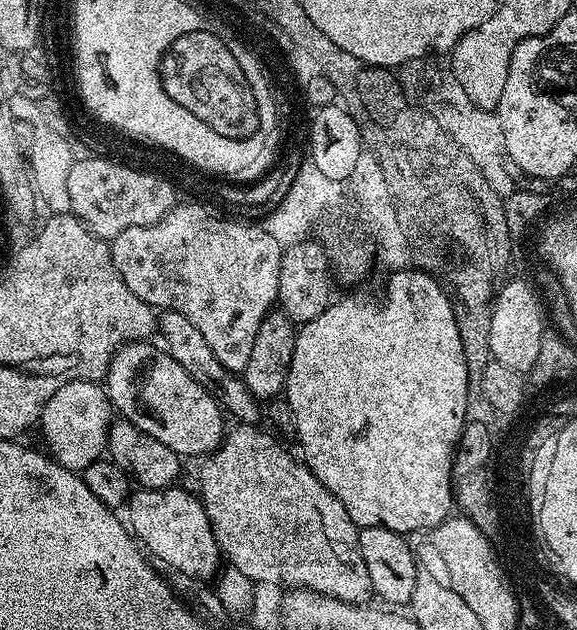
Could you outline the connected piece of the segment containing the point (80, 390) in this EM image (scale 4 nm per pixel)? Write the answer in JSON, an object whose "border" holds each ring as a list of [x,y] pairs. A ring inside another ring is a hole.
{"border":[[[76,380],[65,383],[48,399],[41,411],[39,429],[53,459],[65,469],[80,472],[106,451],[112,421],[113,407],[104,387],[96,381]]]}

